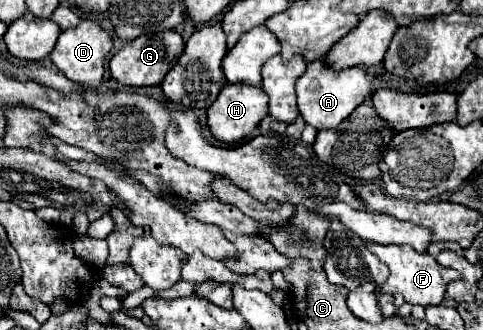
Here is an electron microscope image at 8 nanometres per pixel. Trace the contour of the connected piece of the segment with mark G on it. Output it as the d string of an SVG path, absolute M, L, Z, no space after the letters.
M161 31L161 33L149 33L139 35L137 39L125 43L109 61L109 69L113 79L117 79L121 85L159 85L163 77L169 73L169 69L177 63L177 59L183 53L183 37L177 31Z

